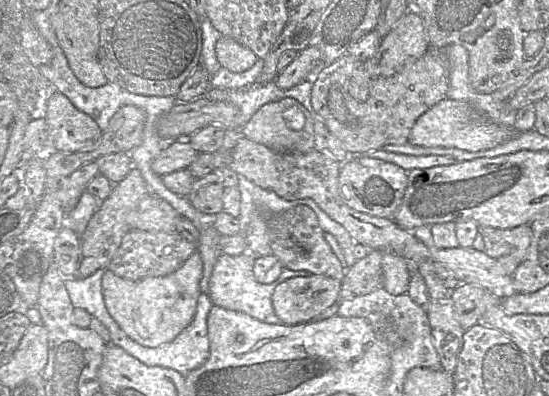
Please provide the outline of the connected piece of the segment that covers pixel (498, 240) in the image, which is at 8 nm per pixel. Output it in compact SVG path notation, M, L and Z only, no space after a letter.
M529 223L511 229L478 226L478 233L483 237L486 255L495 259L510 255L519 263L524 260L532 238Z

